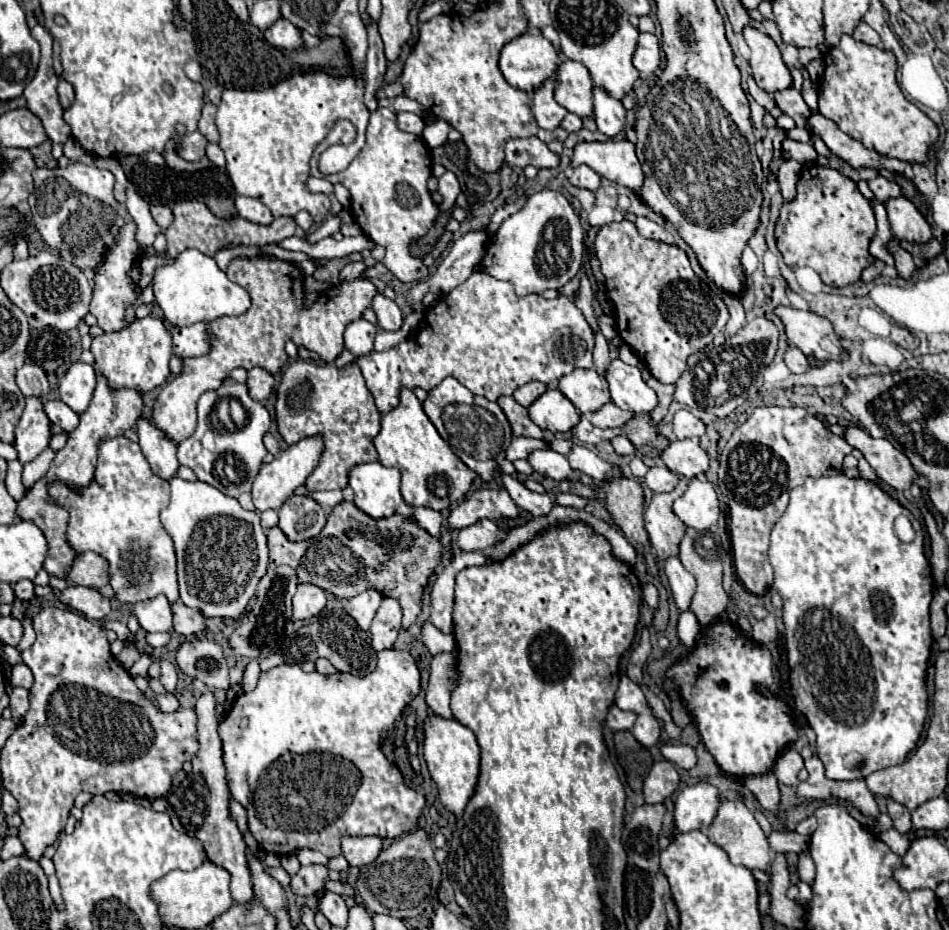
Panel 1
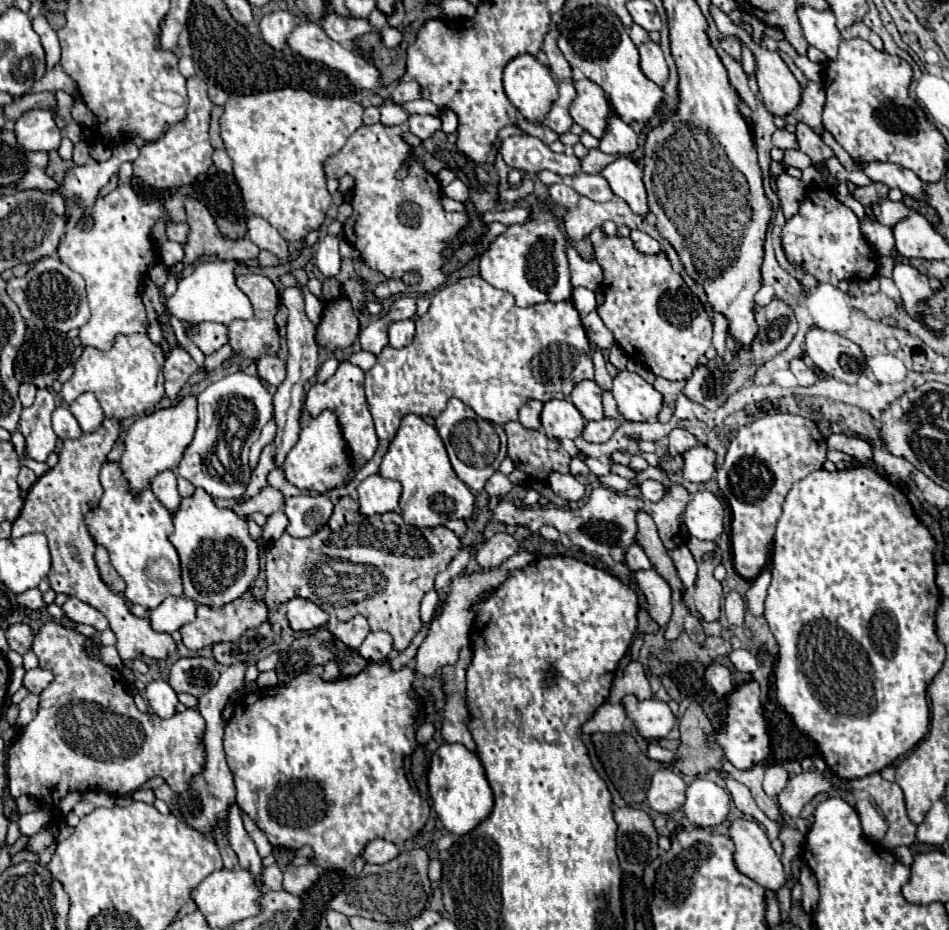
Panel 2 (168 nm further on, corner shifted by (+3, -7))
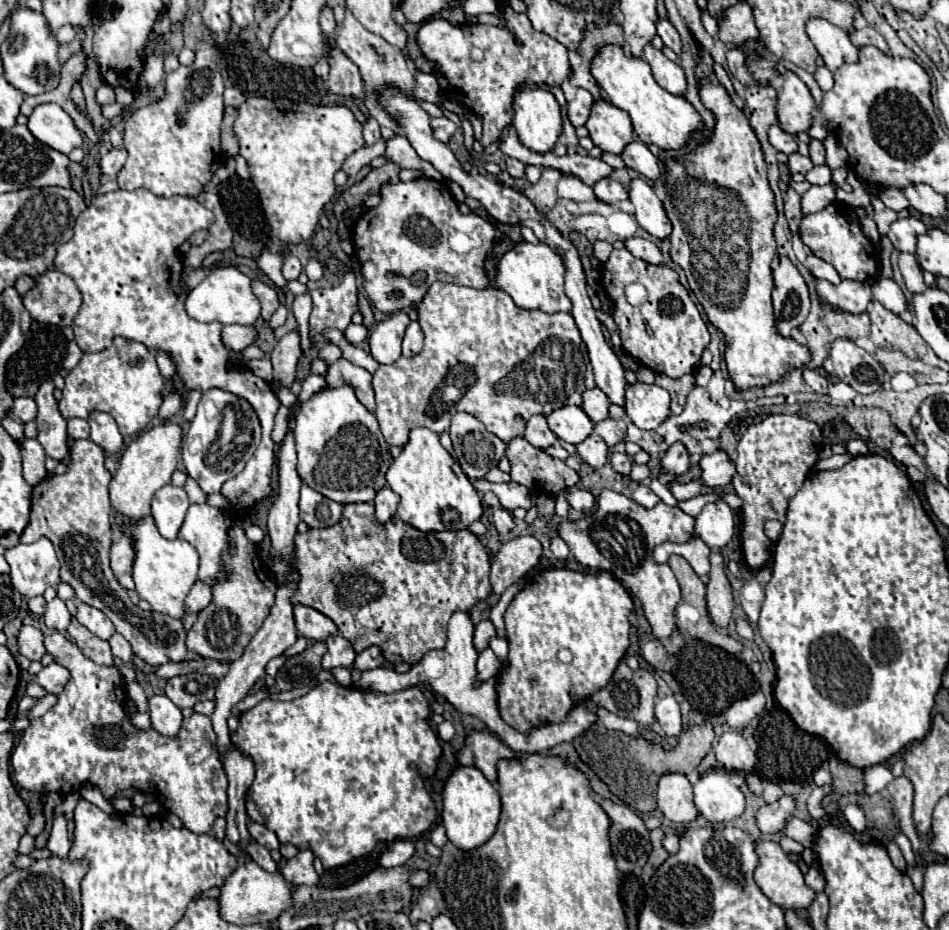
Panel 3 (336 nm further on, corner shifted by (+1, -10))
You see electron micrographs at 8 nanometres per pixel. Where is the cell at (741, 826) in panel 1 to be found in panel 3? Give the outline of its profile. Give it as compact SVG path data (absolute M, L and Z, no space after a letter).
M755 842L759 866L755 868L755 882L761 892L781 908L809 908L815 892L805 886L803 874L795 862L787 858L777 842Z

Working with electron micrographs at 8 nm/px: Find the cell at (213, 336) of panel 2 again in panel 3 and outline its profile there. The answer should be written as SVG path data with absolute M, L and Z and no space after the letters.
M223 326L221 332L221 340L227 348L231 348L233 352L241 352L243 348L247 348L249 344L253 344L257 338L257 332L253 326Z

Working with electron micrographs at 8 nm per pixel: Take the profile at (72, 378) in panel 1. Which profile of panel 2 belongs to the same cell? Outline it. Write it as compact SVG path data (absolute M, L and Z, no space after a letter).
M83 393L79 395L71 405L69 405L69 411L75 415L75 419L79 421L81 429L85 433L93 433L101 427L103 419L105 419L105 413L97 401L97 397L93 393Z

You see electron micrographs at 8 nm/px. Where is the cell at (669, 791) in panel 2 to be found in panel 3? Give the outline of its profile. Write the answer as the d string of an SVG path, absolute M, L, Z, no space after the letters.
M663 774L657 788L657 808L671 822L687 824L697 818L693 790L685 774Z

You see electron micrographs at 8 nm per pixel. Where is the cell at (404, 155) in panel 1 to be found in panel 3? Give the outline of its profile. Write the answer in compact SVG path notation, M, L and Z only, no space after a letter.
M431 178L381 186L381 202L365 210L353 228L351 242L361 264L363 286L381 312L417 306L433 282L469 288L487 286L483 260L491 250L495 228L477 214L463 216L449 186Z

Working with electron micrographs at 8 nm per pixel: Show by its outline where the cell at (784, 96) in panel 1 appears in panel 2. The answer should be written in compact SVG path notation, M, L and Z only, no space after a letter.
M797 123L797 131L795 133L797 133L799 149L805 155L809 155L813 163L823 163L823 161L827 161L833 155L833 151L823 143L823 139L817 133L813 133L807 125Z

